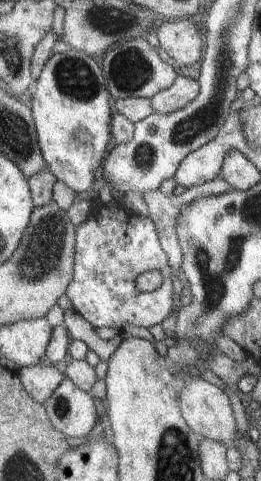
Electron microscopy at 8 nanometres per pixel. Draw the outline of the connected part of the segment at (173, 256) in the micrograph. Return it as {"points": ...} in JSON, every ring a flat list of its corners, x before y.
{"points":[[208,184,190,187,181,196,164,195,160,189,144,193,144,201,154,222,161,248,164,250,171,272,179,276,183,260,177,238,176,223,184,206,200,196,208,197]]}

